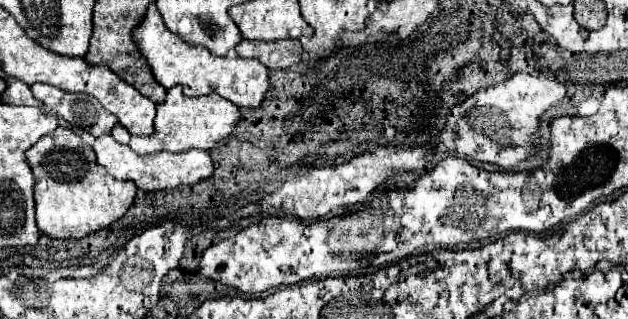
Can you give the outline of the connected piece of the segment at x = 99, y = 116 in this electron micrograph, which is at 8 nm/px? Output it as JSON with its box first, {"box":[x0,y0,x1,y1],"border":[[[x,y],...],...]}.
{"box":[31,84,117,138],"border":[[[33,84],[31,90],[33,96],[39,102],[43,102],[49,110],[53,110],[59,118],[75,126],[75,130],[87,132],[95,138],[103,134],[111,134],[117,122],[117,118],[111,112],[103,110],[103,106],[87,94],[63,92],[49,84]]]}

